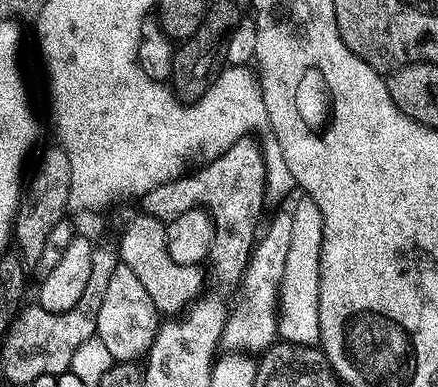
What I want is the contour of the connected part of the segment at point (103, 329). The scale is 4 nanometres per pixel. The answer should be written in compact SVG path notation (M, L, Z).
M125 265L118 266L112 275L112 281L108 284L108 289L105 290L104 301L101 302L100 306L96 337L102 342L104 349L108 349L108 353L112 353L112 357L116 361L141 360L141 355L143 358L149 352L150 346L154 344L159 326L160 313L148 293L148 289L144 289L144 285L140 283L140 277L136 277L136 273Z

